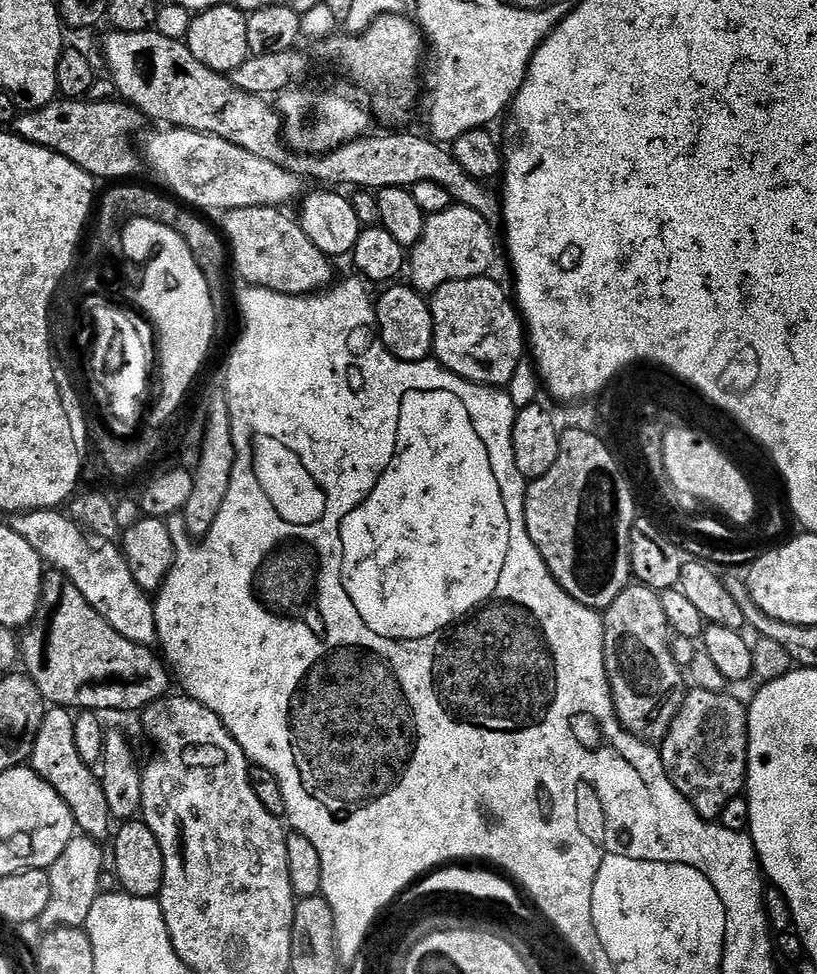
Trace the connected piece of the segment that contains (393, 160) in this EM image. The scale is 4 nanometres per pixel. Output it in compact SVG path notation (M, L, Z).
M115 30L109 31L109 33L110 33L109 36L106 37L104 40L104 60L106 63L108 63L108 72L110 75L112 75L112 80L114 83L116 83L117 90L120 91L122 95L124 95L121 97L123 97L123 99L125 101L127 101L127 103L131 104L132 107L137 108L137 110L139 110L139 112L140 112L141 117L148 119L148 116L149 116L149 118L152 120L160 120L160 121L156 121L156 122L159 122L161 125L164 125L164 126L171 126L173 128L189 128L190 130L194 130L195 132L205 132L206 134L214 134L218 138L226 138L226 142L234 142L234 146L242 146L242 150L250 150L250 154L258 154L258 158L266 158L266 162L274 162L276 165L278 165L279 168L284 168L288 172L293 172L294 175L303 178L305 181L311 182L311 180L318 180L320 182L326 183L326 184L323 184L326 186L340 186L340 185L336 185L336 184L350 184L354 188L372 188L371 190L379 190L382 188L407 188L410 190L418 182L438 182L438 186L444 187L444 189L446 190L446 194L450 194L450 198L452 199L453 202L461 204L462 206L466 206L470 210L478 210L478 214L482 214L482 218L486 218L486 222L488 223L488 225L490 227L492 227L493 230L499 229L501 227L501 224L502 224L501 197L499 195L497 195L497 193L495 196L495 194L492 193L490 189L488 189L491 187L489 187L489 185L487 183L475 180L474 178L470 178L470 174L466 174L466 170L462 170L462 166L458 166L458 162L456 161L456 159L454 157L452 157L451 151L449 151L449 149L447 147L445 147L445 145L443 143L437 142L437 141L429 138L427 135L424 135L425 137L424 136L415 136L414 133L408 132L409 130L396 130L396 131L393 131L391 134L384 134L384 135L388 135L388 136L375 136L375 134L369 134L367 136L361 137L359 140L352 140L352 141L350 141L349 144L343 144L343 146L341 146L341 148L336 148L335 150L333 150L333 152L326 152L326 153L324 153L323 156L301 156L300 153L291 151L289 149L288 145L285 144L284 138L282 135L282 117L281 117L279 111L277 111L277 109L275 107L273 107L273 105L272 105L272 108L270 105L268 105L271 103L269 103L269 101L267 99L265 99L265 97L255 96L254 94L246 94L246 90L238 90L238 86L234 86L234 82L231 80L231 78L229 78L227 75L225 75L225 73L215 72L214 70L210 70L210 66L202 66L202 62L198 62L198 58L194 58L194 54L190 54L190 50L188 49L187 43L185 43L185 41L175 40L174 38L166 38L163 34L161 34L161 32L157 32L155 30L153 30L151 32L139 32L138 34L126 34L125 32L117 32Z

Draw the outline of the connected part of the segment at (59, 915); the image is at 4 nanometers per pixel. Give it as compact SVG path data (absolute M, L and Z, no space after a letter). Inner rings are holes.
M77 834L62 850L51 868L47 869L50 878L50 902L42 910L38 924L44 932L55 928L83 928L94 902L101 896L100 876L106 872L106 852L97 841L86 835Z

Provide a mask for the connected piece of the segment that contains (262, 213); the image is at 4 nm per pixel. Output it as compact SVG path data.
M246 206L245 208L229 208L223 213L219 227L230 249L230 260L234 265L234 272L244 279L245 285L254 288L265 288L291 296L311 296L324 291L333 283L333 261L302 230L299 219L287 216L283 207L267 208L266 206Z

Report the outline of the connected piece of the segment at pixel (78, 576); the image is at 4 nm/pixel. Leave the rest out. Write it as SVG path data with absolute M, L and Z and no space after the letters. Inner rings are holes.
M60 510L21 512L11 517L10 523L14 531L34 546L45 565L62 572L66 576L64 578L81 591L82 596L106 618L106 622L114 626L118 634L144 647L153 647L157 643L155 603L149 593L138 586L122 556L116 556L110 564L106 564L105 556L88 544L89 533Z

